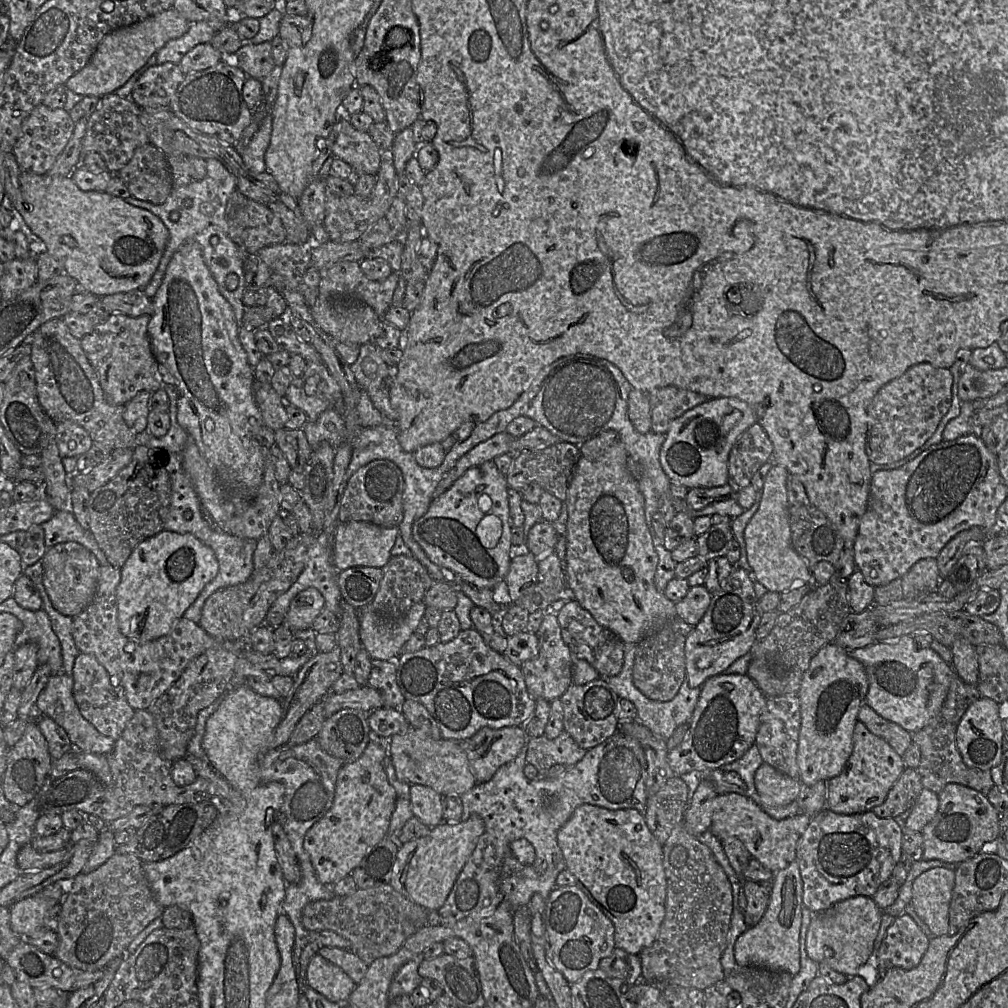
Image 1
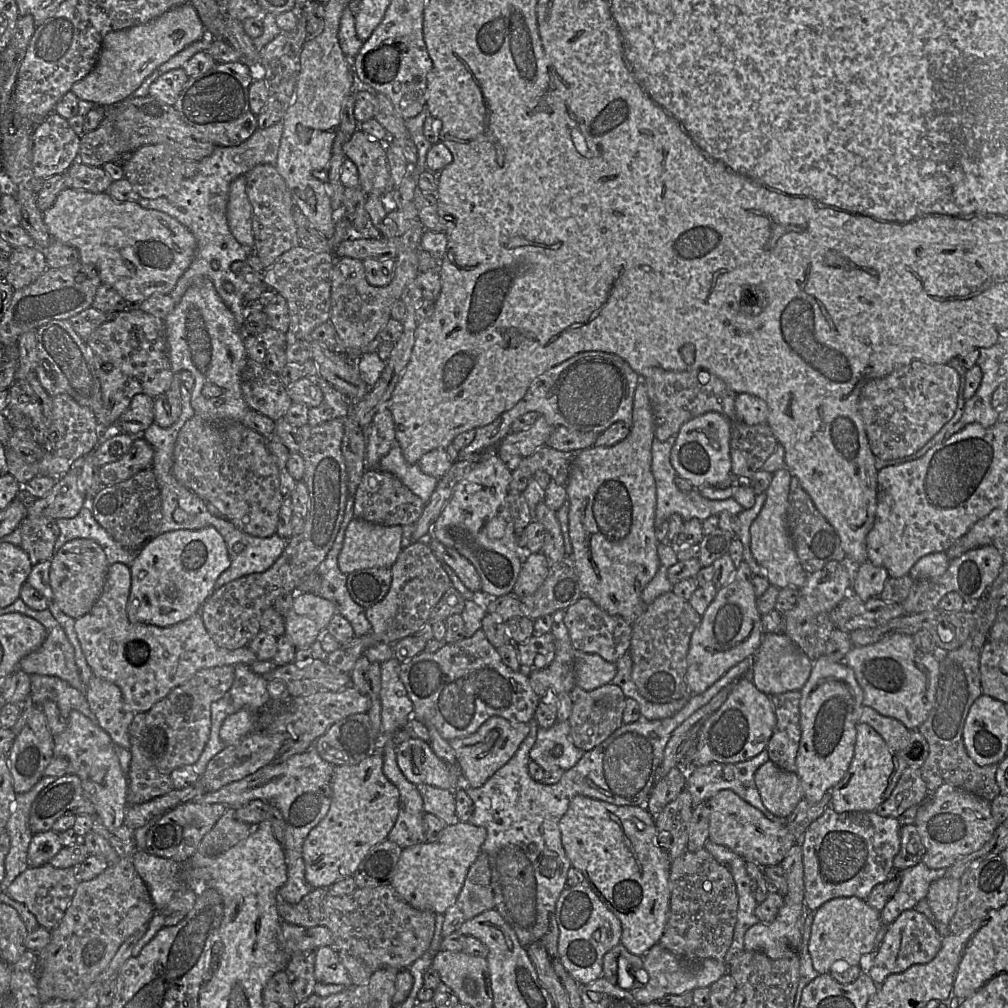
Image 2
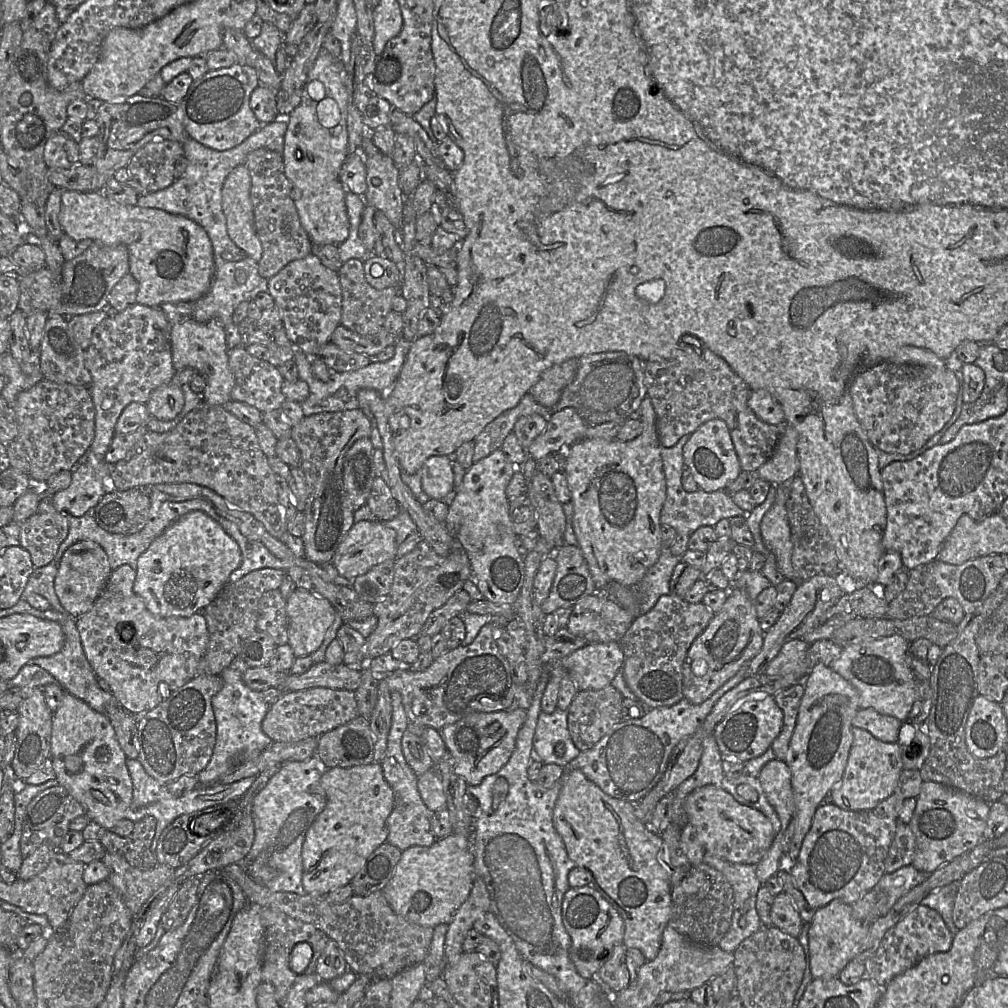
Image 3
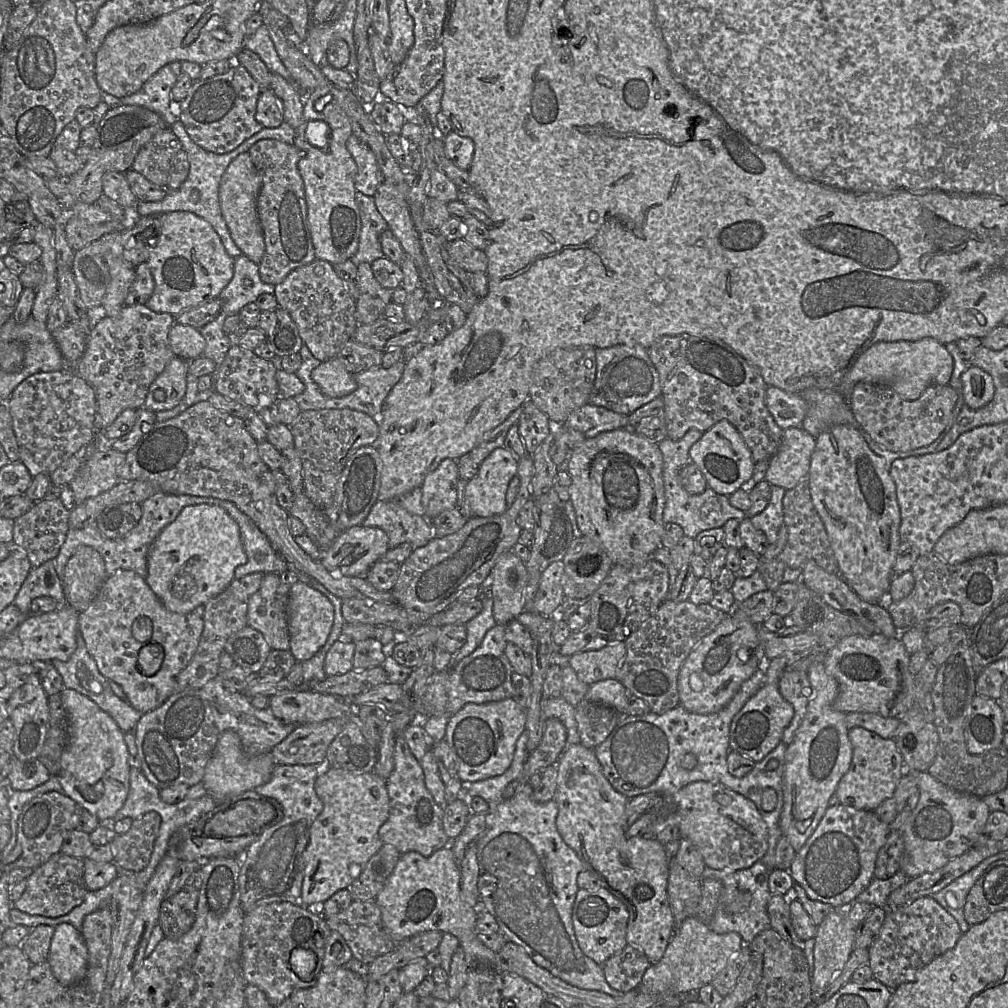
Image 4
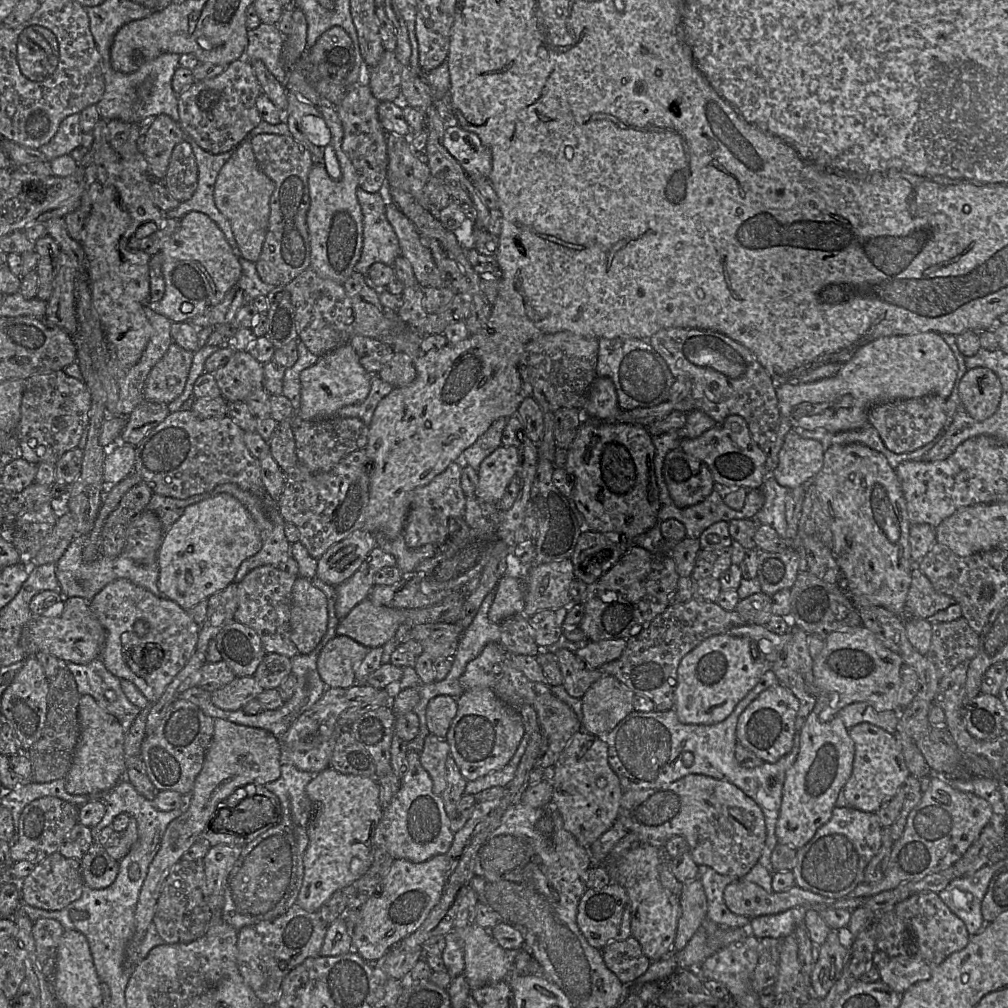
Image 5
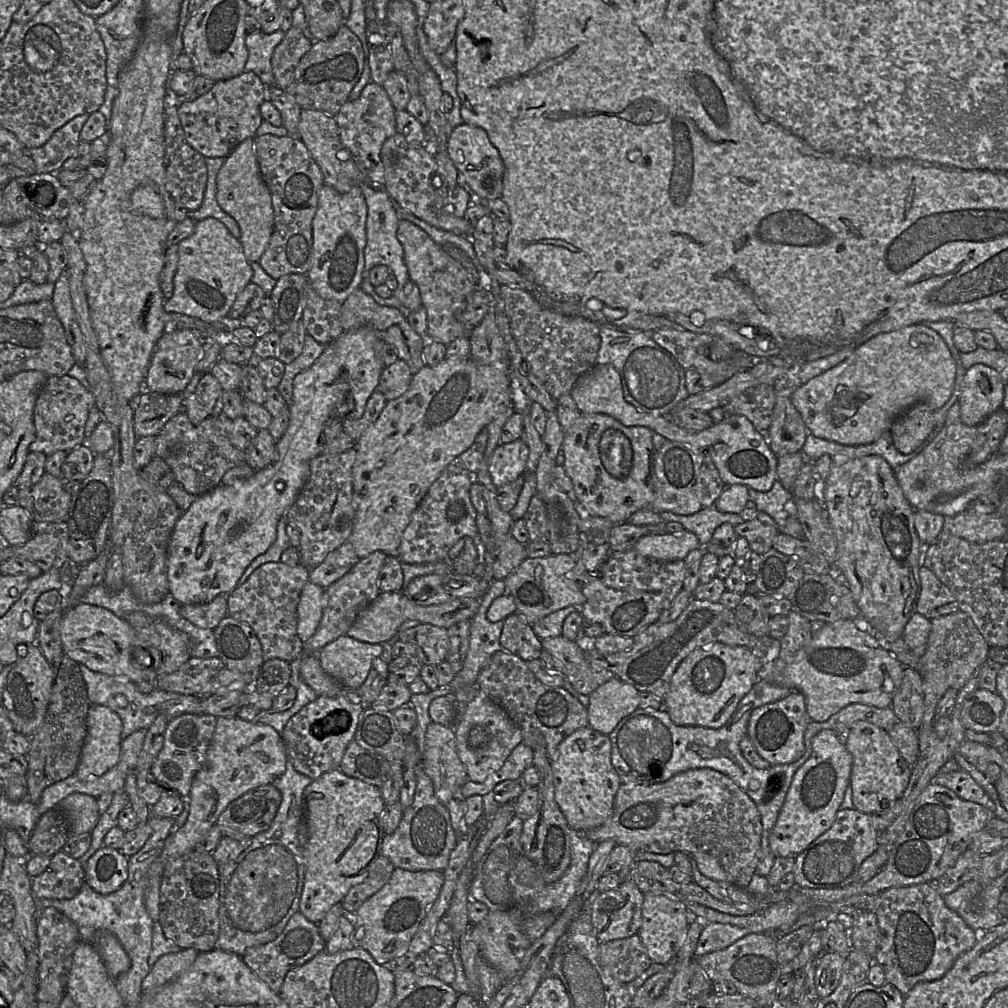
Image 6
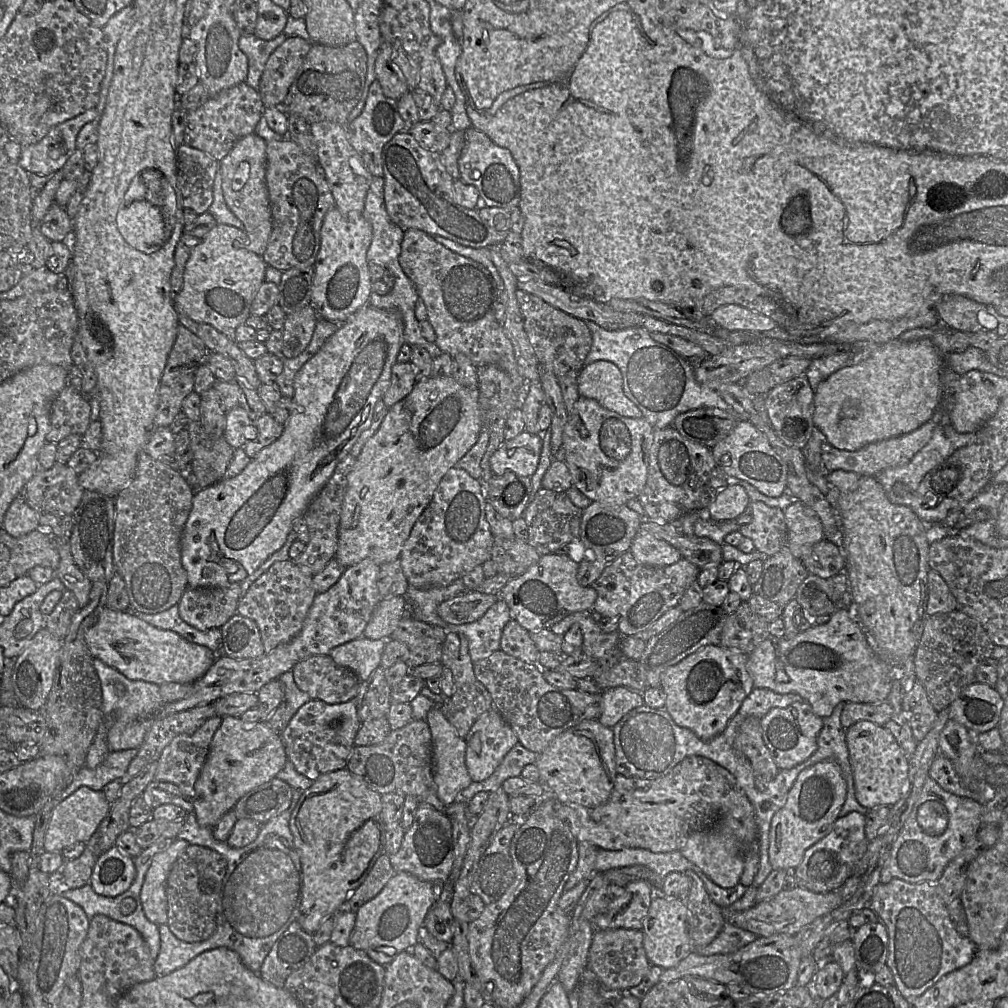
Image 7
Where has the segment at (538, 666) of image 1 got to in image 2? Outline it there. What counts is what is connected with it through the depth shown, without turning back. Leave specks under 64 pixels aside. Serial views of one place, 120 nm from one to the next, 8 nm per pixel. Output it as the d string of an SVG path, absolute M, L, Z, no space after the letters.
M565 609L552 615L551 634L555 640L555 657L545 668L526 670L534 692L542 697L547 691L556 695L570 693L575 686L575 649L564 623Z

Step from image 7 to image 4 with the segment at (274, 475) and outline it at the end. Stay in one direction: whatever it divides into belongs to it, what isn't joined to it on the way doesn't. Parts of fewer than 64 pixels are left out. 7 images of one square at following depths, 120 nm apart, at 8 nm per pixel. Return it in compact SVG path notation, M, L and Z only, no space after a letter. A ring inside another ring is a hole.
M337 356L321 362L311 372L313 381L322 393L331 398L340 398L352 393L357 388L354 375L356 374L350 373ZM208 504L188 506L151 544L145 580L166 609L186 614L221 594L235 579L236 568L246 563L239 526L224 509Z

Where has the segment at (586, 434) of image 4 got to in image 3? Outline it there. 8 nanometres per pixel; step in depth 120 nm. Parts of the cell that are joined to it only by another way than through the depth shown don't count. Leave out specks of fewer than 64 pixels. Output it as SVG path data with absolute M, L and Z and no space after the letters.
M572 407L549 413L547 427L527 449L535 461L559 451L566 451L574 443L585 439L588 424Z

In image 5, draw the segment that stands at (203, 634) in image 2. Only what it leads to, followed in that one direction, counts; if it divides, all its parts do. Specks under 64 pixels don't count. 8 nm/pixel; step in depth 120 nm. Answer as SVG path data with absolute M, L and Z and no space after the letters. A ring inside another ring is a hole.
M117 579L107 584L89 601L89 606L106 632L99 659L103 662L109 672L120 680L123 679L132 682L146 697L150 704L155 704L164 694L166 687L184 668L195 651L200 625L193 620L186 610L182 609L174 601L164 597L158 597L150 591L132 583L128 579ZM148 643L158 645L163 651L163 659L161 660L160 665L152 671L141 668L137 662L134 663L132 660L132 654L135 648L145 648Z

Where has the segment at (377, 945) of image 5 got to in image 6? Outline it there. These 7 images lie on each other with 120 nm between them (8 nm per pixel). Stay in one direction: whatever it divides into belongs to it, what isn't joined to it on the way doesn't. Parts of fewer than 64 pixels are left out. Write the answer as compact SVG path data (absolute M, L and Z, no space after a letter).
M395 867L389 881L353 914L353 947L366 950L380 965L405 953L428 909L437 899L443 880L443 872L439 870L409 871Z

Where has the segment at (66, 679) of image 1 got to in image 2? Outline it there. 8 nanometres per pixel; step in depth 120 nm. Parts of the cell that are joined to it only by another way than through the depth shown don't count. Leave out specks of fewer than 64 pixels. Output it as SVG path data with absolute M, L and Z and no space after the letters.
M31 674L30 682L30 699L36 706L41 706L45 701L52 700L57 704L65 719L68 718L72 710L77 710L93 723L98 724L85 695L65 680L56 676Z

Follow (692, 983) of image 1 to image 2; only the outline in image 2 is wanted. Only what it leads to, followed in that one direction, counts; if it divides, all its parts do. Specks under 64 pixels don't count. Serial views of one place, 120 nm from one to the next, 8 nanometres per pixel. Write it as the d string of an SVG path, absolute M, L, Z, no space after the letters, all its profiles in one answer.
M703 847L695 852L687 850L671 861L669 882L670 910L659 944L683 961L699 962L706 958L714 958L724 962L725 954L732 942L738 909L736 886L730 872Z

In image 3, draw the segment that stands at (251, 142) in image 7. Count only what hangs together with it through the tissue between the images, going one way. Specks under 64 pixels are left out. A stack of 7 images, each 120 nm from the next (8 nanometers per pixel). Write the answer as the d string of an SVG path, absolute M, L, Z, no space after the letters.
M246 163L233 168L222 186L222 208L230 238L248 256L259 261L263 250L255 228L251 183Z

